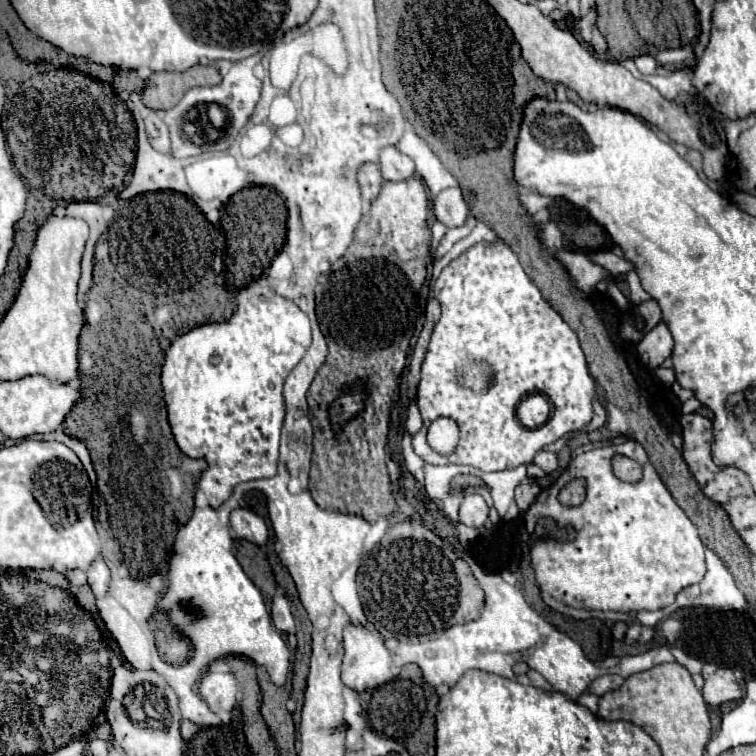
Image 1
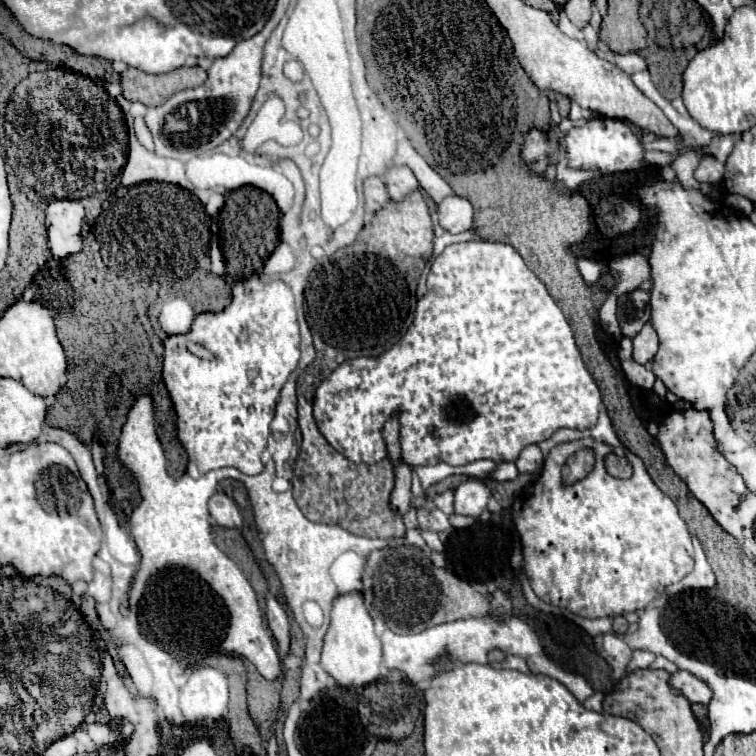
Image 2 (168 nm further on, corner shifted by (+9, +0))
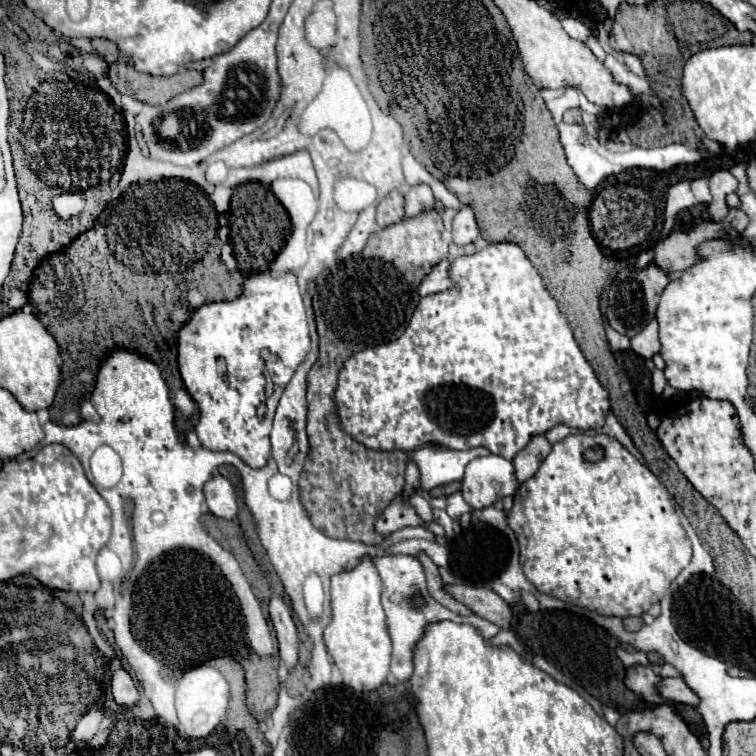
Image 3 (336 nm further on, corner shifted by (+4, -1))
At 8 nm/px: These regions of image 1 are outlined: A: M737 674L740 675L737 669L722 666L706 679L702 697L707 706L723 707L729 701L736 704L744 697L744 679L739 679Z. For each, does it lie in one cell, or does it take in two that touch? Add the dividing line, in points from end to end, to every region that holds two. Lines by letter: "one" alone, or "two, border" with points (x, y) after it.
A: one

